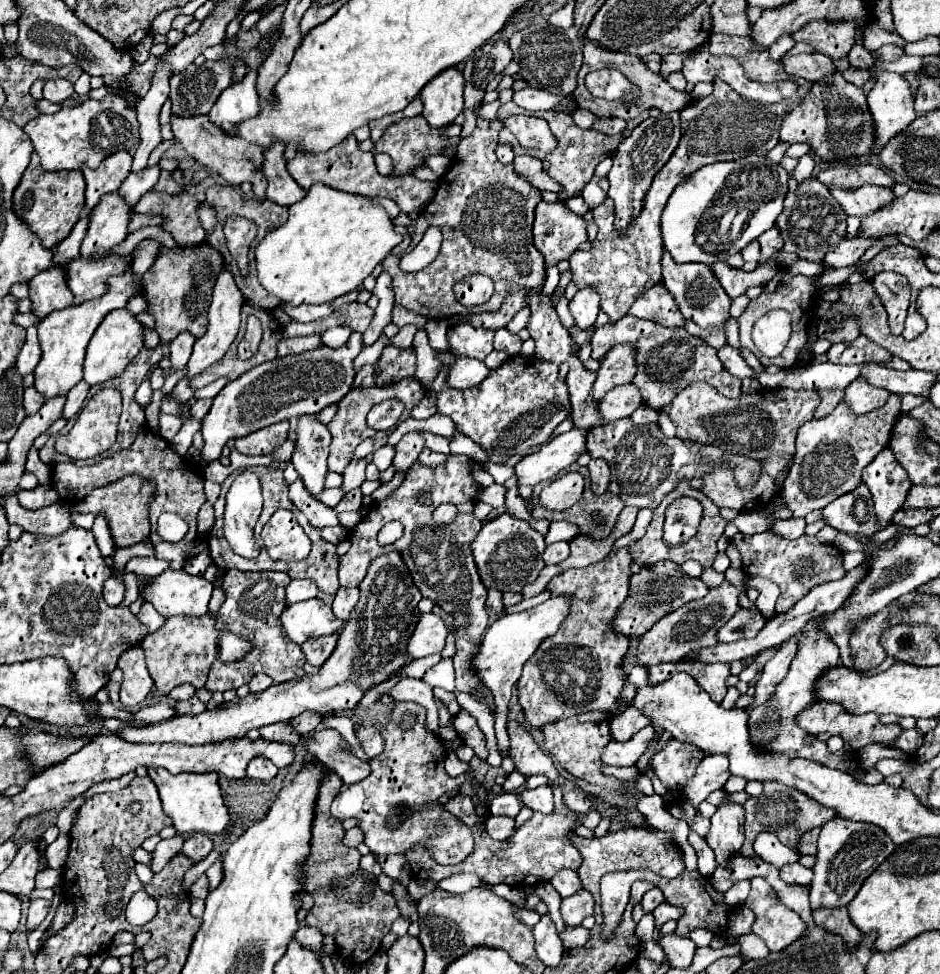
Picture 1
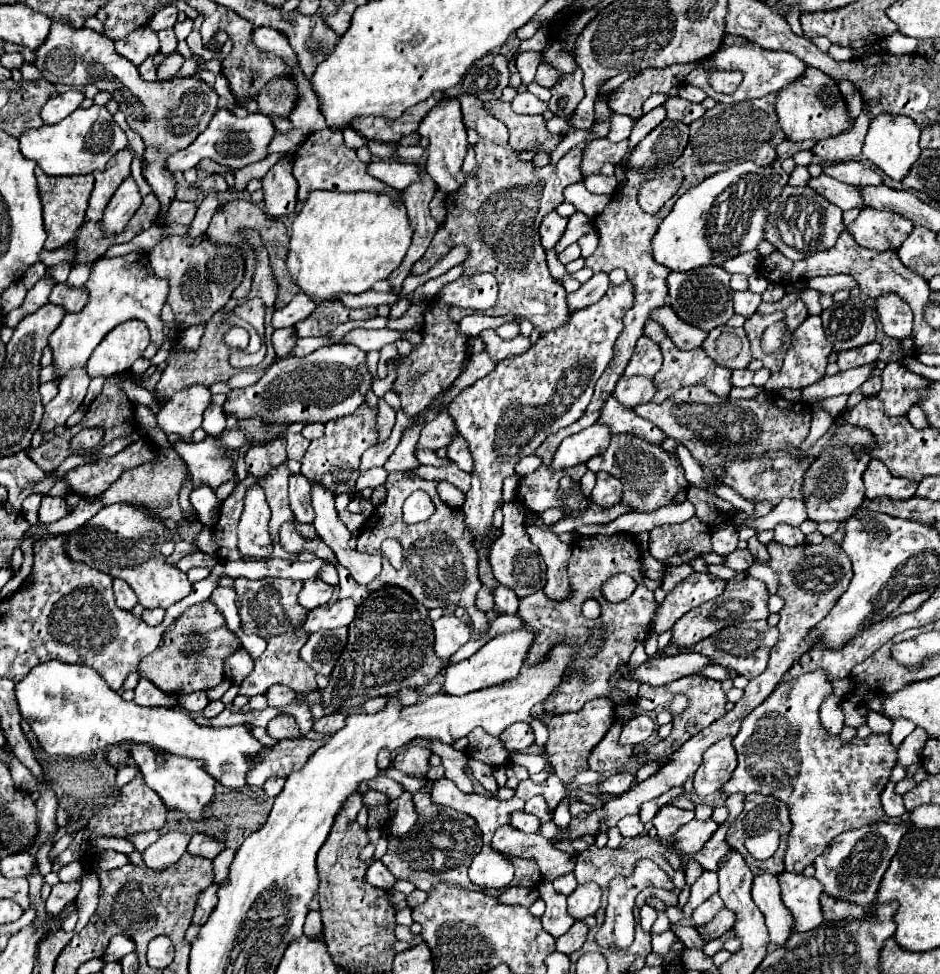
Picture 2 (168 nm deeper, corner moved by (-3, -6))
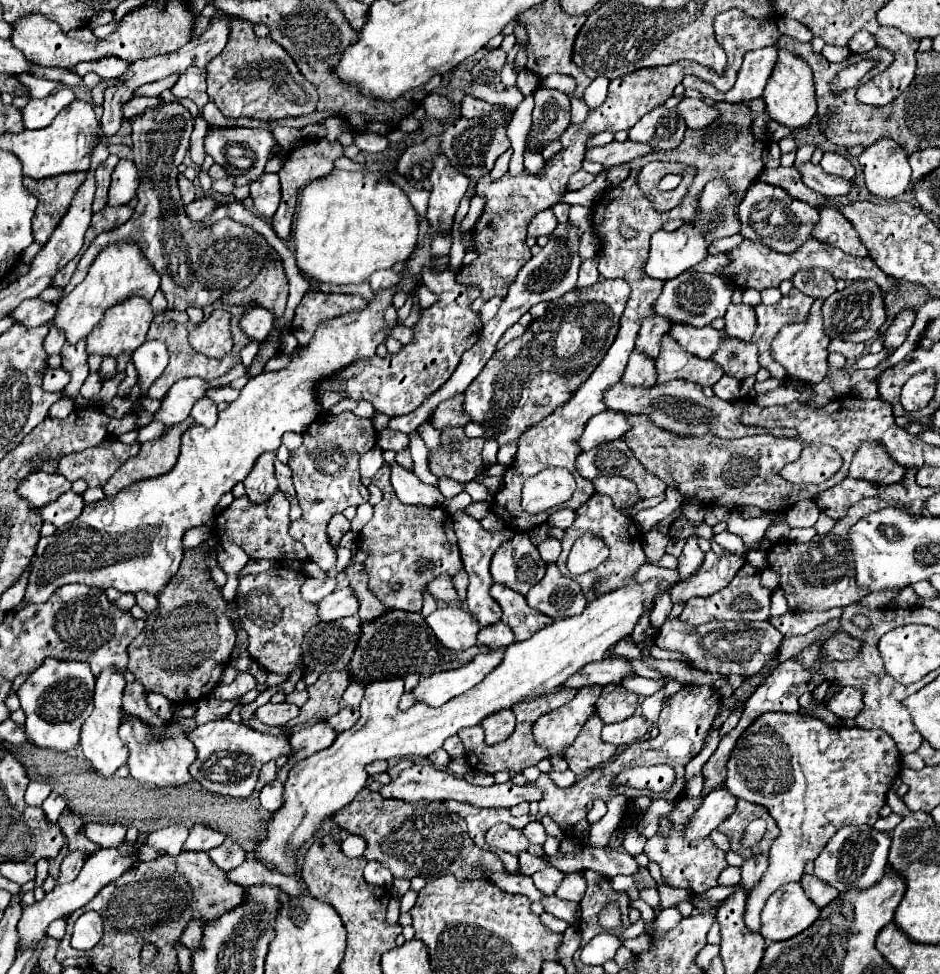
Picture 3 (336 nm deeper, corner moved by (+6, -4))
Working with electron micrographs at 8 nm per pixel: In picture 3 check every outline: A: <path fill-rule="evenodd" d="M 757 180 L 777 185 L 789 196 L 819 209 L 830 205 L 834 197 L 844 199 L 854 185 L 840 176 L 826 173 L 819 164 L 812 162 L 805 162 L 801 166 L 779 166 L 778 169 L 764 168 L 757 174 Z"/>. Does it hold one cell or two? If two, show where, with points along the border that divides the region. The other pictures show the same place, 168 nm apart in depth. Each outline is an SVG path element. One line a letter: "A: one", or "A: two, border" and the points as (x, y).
A: two, border (797, 166), (800, 179), (809, 188), (824, 194), (830, 200)

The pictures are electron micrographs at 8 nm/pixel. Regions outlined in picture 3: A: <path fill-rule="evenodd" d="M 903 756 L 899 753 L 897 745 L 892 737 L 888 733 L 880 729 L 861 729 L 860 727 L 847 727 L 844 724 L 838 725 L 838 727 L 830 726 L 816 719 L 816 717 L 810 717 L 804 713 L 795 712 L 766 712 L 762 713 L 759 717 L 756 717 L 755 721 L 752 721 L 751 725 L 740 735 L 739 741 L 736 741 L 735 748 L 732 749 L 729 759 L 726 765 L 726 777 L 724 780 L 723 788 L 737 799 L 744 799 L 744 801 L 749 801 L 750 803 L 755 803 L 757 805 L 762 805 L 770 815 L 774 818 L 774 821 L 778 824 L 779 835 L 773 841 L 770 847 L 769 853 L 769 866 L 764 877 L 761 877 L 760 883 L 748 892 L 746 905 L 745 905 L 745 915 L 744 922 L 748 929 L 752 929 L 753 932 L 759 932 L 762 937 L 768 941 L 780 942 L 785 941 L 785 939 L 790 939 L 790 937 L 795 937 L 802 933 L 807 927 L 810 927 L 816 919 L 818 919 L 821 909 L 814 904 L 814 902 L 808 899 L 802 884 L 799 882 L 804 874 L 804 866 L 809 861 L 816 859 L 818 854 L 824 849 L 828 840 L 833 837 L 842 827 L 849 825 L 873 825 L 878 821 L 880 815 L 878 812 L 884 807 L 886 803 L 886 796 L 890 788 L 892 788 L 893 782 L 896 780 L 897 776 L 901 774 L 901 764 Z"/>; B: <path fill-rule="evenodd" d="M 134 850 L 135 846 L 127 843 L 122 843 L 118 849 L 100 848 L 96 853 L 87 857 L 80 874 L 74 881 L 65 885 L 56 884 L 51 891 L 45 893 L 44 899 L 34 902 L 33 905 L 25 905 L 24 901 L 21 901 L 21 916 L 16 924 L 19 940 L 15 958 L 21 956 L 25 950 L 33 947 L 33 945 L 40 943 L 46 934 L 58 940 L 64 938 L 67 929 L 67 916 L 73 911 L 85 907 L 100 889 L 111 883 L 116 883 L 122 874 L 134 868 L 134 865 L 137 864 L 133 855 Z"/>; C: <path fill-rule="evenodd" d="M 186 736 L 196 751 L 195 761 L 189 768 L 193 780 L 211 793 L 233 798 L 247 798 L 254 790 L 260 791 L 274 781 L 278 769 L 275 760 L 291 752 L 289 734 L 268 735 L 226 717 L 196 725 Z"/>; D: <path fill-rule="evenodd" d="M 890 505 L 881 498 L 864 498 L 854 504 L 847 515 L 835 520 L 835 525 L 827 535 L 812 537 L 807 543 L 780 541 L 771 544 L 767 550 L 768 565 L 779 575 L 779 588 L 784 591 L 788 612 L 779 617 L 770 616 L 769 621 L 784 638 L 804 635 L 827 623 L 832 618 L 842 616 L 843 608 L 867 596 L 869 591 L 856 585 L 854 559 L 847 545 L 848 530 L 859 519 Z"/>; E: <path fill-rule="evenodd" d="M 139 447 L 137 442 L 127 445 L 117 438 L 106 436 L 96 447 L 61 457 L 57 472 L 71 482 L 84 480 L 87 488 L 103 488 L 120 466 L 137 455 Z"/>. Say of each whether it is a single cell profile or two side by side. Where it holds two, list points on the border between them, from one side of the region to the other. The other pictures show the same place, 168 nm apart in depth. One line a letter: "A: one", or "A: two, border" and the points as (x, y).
A: two, border (798, 882), (791, 881), (784, 884), (765, 901), (760, 911), (759, 931)
B: two, border (66, 918), (56, 918), (45, 929), (47, 933)
C: two, border (275, 759), (268, 760), (260, 768), (257, 773), (255, 789)
D: two, border (842, 608), (838, 605), (823, 611), (788, 612)
E: one

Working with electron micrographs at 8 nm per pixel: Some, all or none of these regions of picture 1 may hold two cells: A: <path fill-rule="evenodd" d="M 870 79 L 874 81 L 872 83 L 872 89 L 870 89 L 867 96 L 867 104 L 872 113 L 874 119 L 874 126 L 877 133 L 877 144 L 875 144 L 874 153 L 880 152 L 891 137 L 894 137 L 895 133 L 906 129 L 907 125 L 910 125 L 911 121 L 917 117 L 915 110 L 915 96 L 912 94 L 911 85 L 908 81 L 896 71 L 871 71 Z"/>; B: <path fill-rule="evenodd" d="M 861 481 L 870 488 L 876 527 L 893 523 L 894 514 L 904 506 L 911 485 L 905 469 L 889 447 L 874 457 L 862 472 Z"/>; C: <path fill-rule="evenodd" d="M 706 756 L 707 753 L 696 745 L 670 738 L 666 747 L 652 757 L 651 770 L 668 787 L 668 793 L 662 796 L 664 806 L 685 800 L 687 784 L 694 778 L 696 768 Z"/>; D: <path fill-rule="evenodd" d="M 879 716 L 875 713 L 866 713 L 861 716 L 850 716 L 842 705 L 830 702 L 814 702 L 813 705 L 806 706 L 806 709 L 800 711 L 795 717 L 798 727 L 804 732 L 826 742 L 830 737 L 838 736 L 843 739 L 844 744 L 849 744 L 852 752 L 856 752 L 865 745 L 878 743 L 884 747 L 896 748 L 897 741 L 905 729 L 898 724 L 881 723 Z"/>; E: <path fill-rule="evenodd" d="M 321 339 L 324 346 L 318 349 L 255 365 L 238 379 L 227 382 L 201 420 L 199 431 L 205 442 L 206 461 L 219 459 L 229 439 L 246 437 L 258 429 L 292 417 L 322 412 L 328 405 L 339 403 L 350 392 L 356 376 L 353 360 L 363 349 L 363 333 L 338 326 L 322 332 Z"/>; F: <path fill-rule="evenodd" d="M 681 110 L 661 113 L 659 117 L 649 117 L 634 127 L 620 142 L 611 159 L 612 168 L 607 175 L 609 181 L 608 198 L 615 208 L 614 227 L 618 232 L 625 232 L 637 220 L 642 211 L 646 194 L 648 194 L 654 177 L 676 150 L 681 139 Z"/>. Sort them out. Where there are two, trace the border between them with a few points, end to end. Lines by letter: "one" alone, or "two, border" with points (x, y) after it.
A: one
B: one
C: one
D: one
E: two, border (352, 331), (342, 346), (338, 348), (324, 346)
F: one

